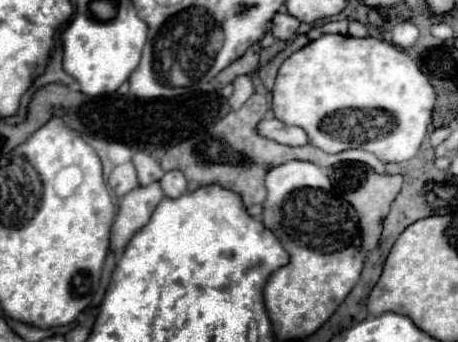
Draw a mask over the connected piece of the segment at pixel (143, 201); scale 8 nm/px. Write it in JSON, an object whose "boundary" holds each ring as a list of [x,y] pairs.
{"boundary":[[[150,182],[146,186],[130,190],[120,200],[120,212],[112,224],[112,238],[110,238],[110,246],[114,250],[124,248],[128,238],[132,238],[132,234],[140,230],[144,222],[148,222],[152,210],[156,208],[156,202],[160,202],[162,196],[164,194],[160,182]]]}

